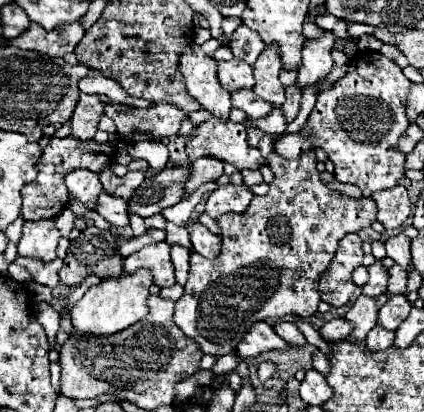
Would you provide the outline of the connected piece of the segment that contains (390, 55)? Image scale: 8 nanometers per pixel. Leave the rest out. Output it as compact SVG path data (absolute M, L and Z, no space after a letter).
M384 44L382 48L380 48L380 52L388 58L388 60L392 60L392 62L396 62L400 68L406 68L408 66L408 60L406 60L406 56L398 50L398 48L394 48L394 46L390 46L390 44Z

